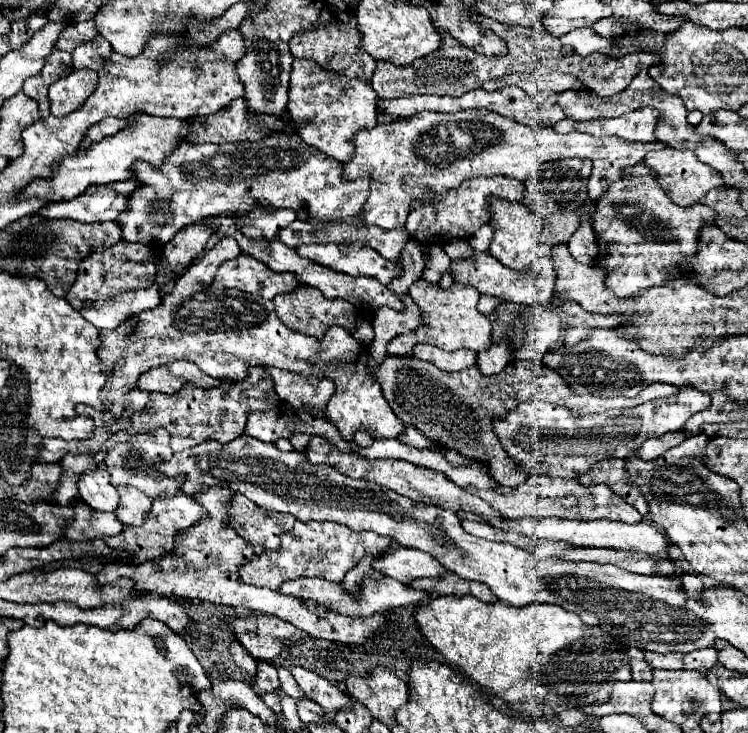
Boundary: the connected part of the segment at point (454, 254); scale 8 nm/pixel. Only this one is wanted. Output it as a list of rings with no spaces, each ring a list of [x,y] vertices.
[[[451,240],[447,246],[445,246],[445,252],[451,260],[467,260],[467,256],[473,256],[473,248],[469,248],[469,242],[467,240]]]

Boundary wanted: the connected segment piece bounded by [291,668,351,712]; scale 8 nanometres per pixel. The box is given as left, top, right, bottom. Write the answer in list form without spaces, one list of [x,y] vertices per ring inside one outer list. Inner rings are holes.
[[[291,668],[291,674],[299,684],[299,688],[305,692],[305,696],[317,702],[325,712],[335,712],[351,706],[351,700],[337,686],[333,686],[319,674],[305,668]]]

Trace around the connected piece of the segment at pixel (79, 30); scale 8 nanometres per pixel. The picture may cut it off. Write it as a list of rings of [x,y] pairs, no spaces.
[[[81,22],[81,24],[67,24],[65,30],[59,34],[59,40],[55,42],[55,50],[67,50],[73,52],[79,44],[91,40],[97,36],[97,30],[93,22]]]

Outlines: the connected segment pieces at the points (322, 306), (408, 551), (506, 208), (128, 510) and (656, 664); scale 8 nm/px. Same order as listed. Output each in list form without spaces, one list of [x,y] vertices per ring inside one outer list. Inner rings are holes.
[[[305,284],[299,286],[299,290],[295,290],[295,292],[277,295],[273,302],[278,317],[284,324],[287,324],[287,328],[291,328],[295,332],[303,332],[307,336],[315,336],[317,340],[331,326],[347,328],[347,332],[355,332],[355,328],[357,328],[359,316],[357,316],[357,310],[353,304],[349,304],[347,300],[339,300],[339,298],[327,300],[317,288],[307,288]],[[345,312],[351,312],[351,316],[345,316]]]
[[[399,548],[389,552],[383,556],[383,560],[375,562],[375,568],[403,584],[409,584],[417,578],[435,578],[447,572],[431,554],[423,554],[413,548]]]
[[[491,200],[491,226],[495,228],[495,236],[491,242],[491,256],[495,256],[499,262],[503,262],[505,266],[523,272],[529,262],[535,258],[533,256],[533,248],[535,248],[535,238],[539,236],[541,228],[543,228],[543,220],[529,212],[525,204],[519,202],[505,202],[505,200]]]
[[[119,486],[117,492],[121,500],[119,500],[119,508],[113,514],[119,516],[119,520],[123,520],[125,526],[129,524],[141,526],[143,514],[151,508],[151,498],[133,486]]]
[[[643,652],[645,660],[653,668],[667,668],[667,670],[679,670],[683,668],[683,654],[679,652],[667,652],[667,654],[657,654],[657,652]]]

